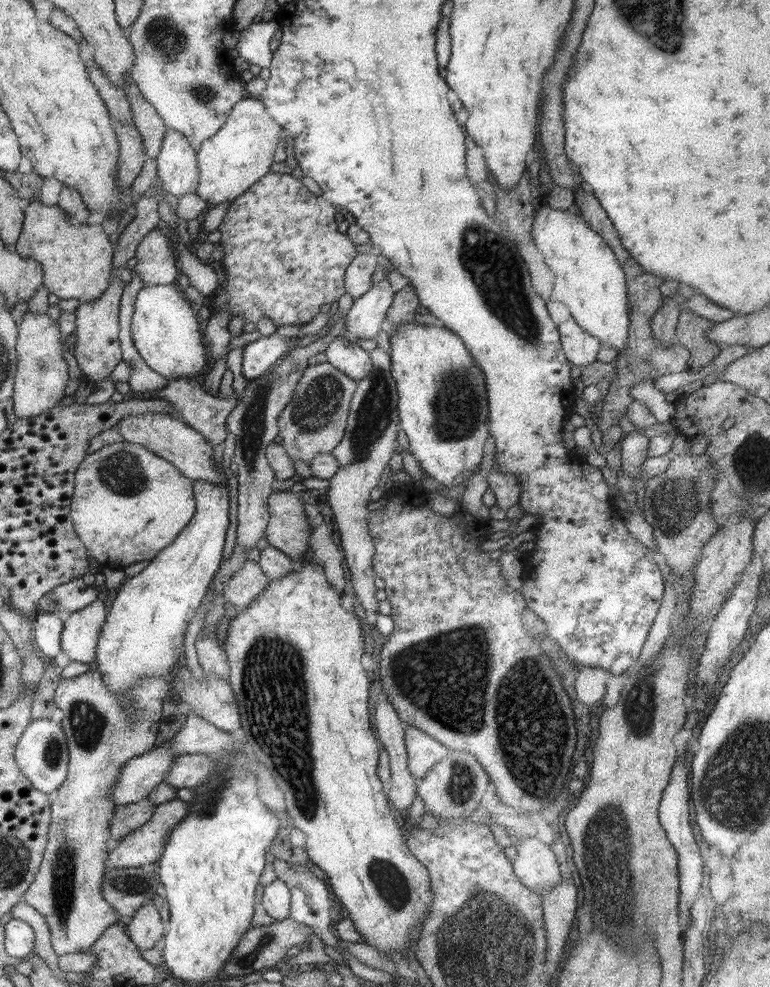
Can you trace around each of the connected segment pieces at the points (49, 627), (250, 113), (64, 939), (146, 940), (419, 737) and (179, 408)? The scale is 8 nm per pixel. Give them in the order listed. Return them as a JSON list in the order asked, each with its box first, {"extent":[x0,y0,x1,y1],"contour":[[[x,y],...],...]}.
[{"extent":[33,613,63,661],"contour":[[[40,613],[33,623],[33,641],[38,648],[52,661],[61,650],[63,622],[56,613]]]},{"extent":[195,96,285,209],"contour":[[[246,96],[237,102],[224,126],[202,143],[197,152],[200,181],[195,193],[206,202],[208,209],[238,199],[269,174],[278,139],[285,133],[257,97]]]},{"extent":[23,671,173,956],"contour":[[[87,671],[72,678],[62,678],[55,691],[56,707],[63,710],[63,725],[66,742],[69,748],[67,776],[58,788],[58,798],[51,804],[51,821],[47,834],[47,845],[43,854],[35,882],[24,893],[23,900],[36,909],[48,923],[51,932],[51,943],[57,956],[84,953],[88,950],[106,928],[122,919],[109,906],[102,896],[102,881],[106,870],[106,859],[109,850],[106,842],[110,840],[110,821],[116,804],[108,798],[110,787],[116,783],[121,767],[132,758],[146,754],[156,748],[159,720],[162,718],[162,704],[172,700],[173,679],[166,677],[140,677],[129,690],[133,701],[134,715],[123,709],[119,696],[115,696],[102,681],[100,672]]]},{"extent":[127,902,164,950],"contour":[[[146,902],[134,916],[127,920],[127,934],[138,950],[159,946],[164,938],[164,924],[156,906]]]},{"extent":[405,726,449,781],"contour":[[[405,726],[408,771],[417,781],[448,755],[449,748],[414,727]]]},{"extent":[157,378,238,446],"contour":[[[179,378],[168,381],[168,384],[159,390],[157,395],[160,399],[170,402],[175,415],[194,431],[199,432],[202,436],[208,436],[214,446],[224,442],[228,435],[225,430],[225,421],[230,415],[230,411],[237,405],[238,395],[235,392],[229,398],[222,398],[207,393],[202,387],[201,379]]]}]

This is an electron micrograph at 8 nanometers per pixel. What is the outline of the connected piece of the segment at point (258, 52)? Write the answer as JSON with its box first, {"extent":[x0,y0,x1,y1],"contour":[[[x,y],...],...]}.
{"extent":[234,18,280,68],"contour":[[[274,18],[268,22],[252,23],[250,27],[240,31],[240,38],[234,48],[238,50],[238,56],[260,68],[270,68],[273,55],[270,51],[270,40],[278,28],[280,24]]]}

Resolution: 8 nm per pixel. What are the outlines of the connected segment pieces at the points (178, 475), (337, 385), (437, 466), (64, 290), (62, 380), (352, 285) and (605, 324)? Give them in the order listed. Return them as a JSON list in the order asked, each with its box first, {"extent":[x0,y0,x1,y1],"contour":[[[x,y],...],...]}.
[{"extent":[71,441,196,570],"contour":[[[120,441],[110,445],[104,445],[102,449],[86,455],[82,461],[81,467],[76,471],[75,489],[73,492],[73,499],[71,502],[71,520],[73,526],[82,540],[82,544],[88,550],[88,556],[97,560],[100,567],[112,568],[112,570],[125,569],[130,564],[135,562],[142,562],[142,560],[152,560],[164,547],[170,546],[180,531],[192,520],[196,512],[196,500],[194,498],[194,484],[193,481],[185,477],[171,462],[160,458],[160,455],[146,450],[143,446],[128,441]]]},{"extent":[279,363,357,464],"contour":[[[330,363],[308,365],[302,372],[292,400],[282,410],[279,417],[279,436],[283,438],[282,446],[290,455],[290,460],[303,460],[307,464],[313,463],[314,457],[320,453],[331,454],[334,447],[344,438],[347,427],[347,415],[352,402],[352,397],[357,389],[357,382],[334,368]]]},{"extent":[389,322,489,486],"contour":[[[415,322],[412,323],[402,323],[394,329],[394,335],[389,338],[391,344],[391,368],[392,368],[392,378],[395,379],[397,384],[397,392],[399,394],[398,401],[398,417],[402,428],[406,433],[411,453],[409,455],[410,461],[415,461],[415,464],[419,464],[420,468],[424,470],[430,477],[436,479],[440,484],[444,486],[456,486],[456,485],[466,485],[468,479],[472,474],[479,470],[479,466],[482,461],[484,444],[488,440],[488,422],[489,422],[489,412],[488,412],[488,391],[486,391],[486,377],[484,377],[484,371],[480,367],[474,364],[474,358],[472,354],[466,350],[464,346],[464,341],[460,336],[454,334],[450,329],[446,327],[436,327],[435,325],[420,325]]]},{"extent":[16,199,114,303],"contour":[[[34,199],[24,211],[26,216],[23,223],[23,232],[20,233],[20,240],[16,241],[17,253],[24,258],[36,259],[43,267],[43,286],[51,294],[60,299],[76,299],[86,303],[98,299],[107,289],[110,280],[113,278],[112,259],[114,258],[114,247],[102,225],[80,224],[79,227],[72,225],[68,214],[59,206],[46,206],[40,199]]]},{"extent":[12,311,68,417],"contour":[[[27,311],[18,329],[18,341],[16,341],[18,362],[12,395],[16,417],[38,416],[54,408],[66,396],[64,394],[68,382],[68,365],[64,360],[66,345],[60,340],[58,322],[50,319],[48,313]]]},{"extent":[344,253,380,300],"contour":[[[364,253],[356,256],[348,265],[344,274],[344,289],[353,300],[366,294],[373,286],[372,275],[379,262],[380,259],[374,254]]]},{"extent":[533,201,632,354],"contour":[[[545,201],[538,203],[533,222],[534,244],[555,278],[551,300],[568,306],[576,323],[600,344],[614,347],[618,354],[626,351],[632,320],[625,275],[614,251],[582,218],[554,210]]]}]

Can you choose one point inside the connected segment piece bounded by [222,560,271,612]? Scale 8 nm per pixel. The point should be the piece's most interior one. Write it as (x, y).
(244, 586)

